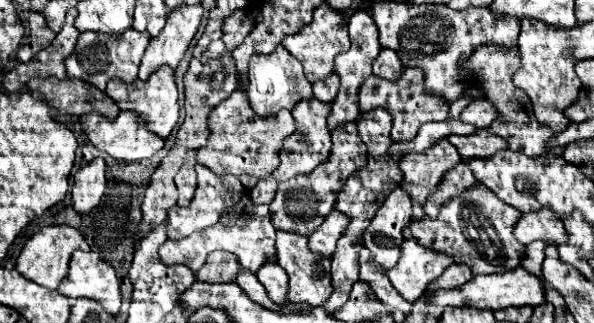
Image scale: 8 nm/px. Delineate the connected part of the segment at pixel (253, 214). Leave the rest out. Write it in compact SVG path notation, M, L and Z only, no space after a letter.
M243 194L235 206L227 208L221 214L215 226L197 232L191 238L165 240L163 246L159 248L159 256L163 264L185 264L187 268L191 268L193 274L197 274L199 268L205 264L207 254L213 250L227 250L235 254L239 264L251 272L257 272L261 264L265 264L267 260L275 260L275 228L269 220L269 206L267 204L257 206L251 202L249 194Z

